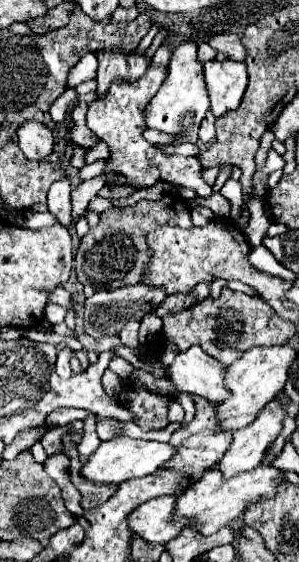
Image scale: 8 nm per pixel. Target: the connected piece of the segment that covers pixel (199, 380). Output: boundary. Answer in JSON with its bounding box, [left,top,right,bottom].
[170,345,230,403]

